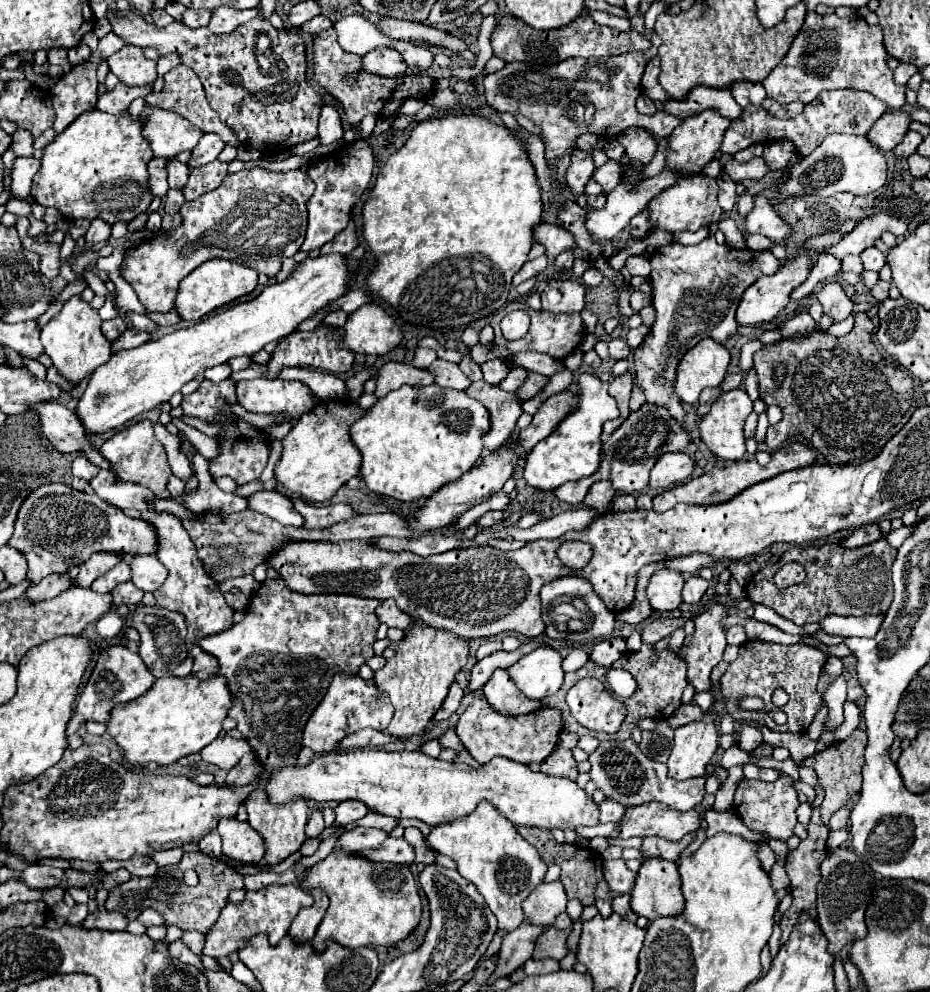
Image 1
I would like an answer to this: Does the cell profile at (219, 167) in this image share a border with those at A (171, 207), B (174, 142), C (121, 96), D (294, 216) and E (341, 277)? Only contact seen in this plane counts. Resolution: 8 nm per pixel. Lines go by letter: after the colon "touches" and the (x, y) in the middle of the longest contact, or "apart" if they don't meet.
A: touches (183, 195)
B: apart
C: apart
D: touches (208, 191)
E: apart

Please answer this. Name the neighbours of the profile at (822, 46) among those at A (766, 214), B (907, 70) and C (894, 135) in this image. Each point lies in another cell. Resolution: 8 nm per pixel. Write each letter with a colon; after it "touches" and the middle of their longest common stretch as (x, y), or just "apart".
A: apart
B: touches (894, 80)
C: touches (896, 109)

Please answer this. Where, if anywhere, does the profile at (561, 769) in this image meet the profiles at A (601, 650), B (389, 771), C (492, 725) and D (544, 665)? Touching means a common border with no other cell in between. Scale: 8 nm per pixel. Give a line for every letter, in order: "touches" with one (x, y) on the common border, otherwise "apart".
A: apart
B: touches (557, 776)
C: touches (550, 754)
D: apart

